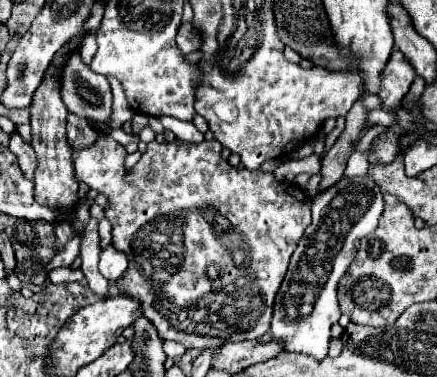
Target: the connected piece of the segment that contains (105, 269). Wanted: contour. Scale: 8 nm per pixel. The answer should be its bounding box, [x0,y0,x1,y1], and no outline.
[99,246,127,282]

